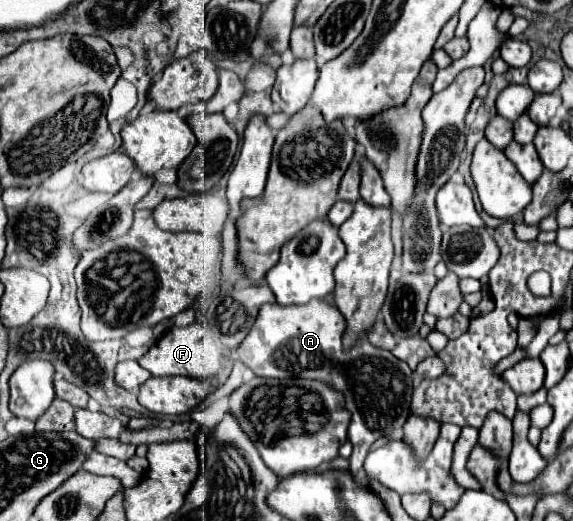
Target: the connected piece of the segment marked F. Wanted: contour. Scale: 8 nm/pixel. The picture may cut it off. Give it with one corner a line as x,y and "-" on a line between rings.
197,322
189,326
173,326
149,352
139,360
153,376
189,376
207,380
215,376
223,364
223,348
211,338
209,330

